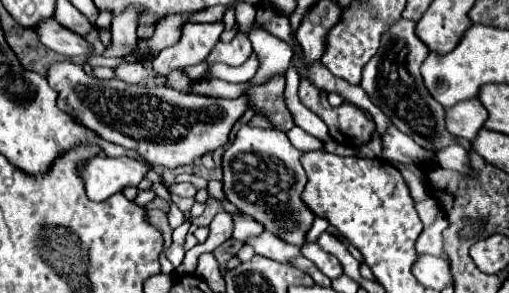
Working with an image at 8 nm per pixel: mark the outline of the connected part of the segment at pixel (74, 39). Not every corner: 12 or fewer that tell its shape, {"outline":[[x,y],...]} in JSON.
{"outline":[[56,20],[38,26],[44,46],[62,56],[90,56],[92,46]]}

